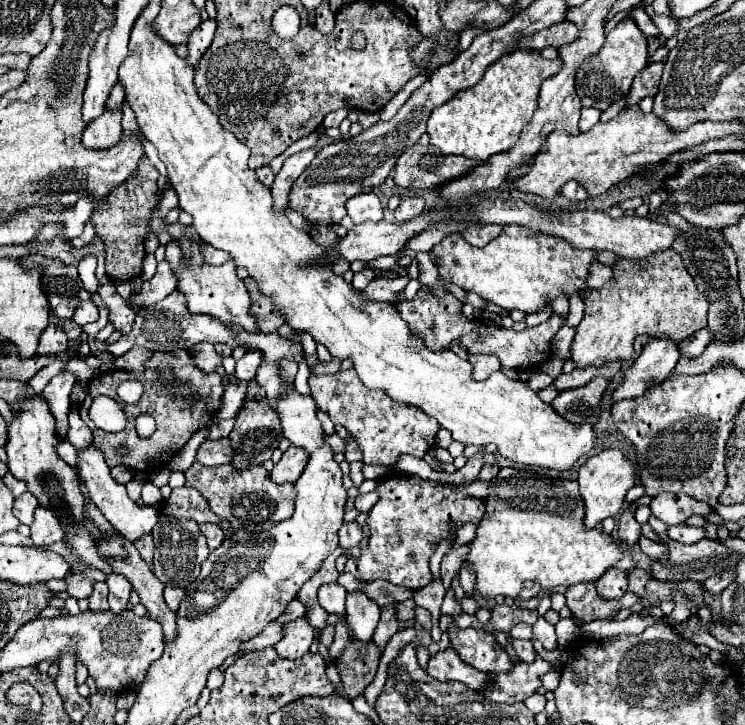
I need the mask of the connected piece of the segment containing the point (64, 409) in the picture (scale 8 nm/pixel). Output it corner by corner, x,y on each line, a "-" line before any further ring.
60,372
54,376
44,388
42,396
50,404
50,412
56,418
56,432
60,432
60,440
68,434
68,412
70,412
70,390
76,384
76,376
68,372

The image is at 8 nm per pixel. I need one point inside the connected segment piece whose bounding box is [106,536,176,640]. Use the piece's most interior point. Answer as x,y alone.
149,588

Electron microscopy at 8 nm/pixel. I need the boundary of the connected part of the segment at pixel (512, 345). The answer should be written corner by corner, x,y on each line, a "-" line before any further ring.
420,290
410,302
400,302
396,308
400,316
408,322
410,330
416,332
428,344
430,350
440,352
446,350
450,342
460,342
470,354
494,354
500,358
504,368
514,368
514,370
542,366
552,354
552,340
556,332
566,324
566,318
552,314
550,320
546,320
544,324
524,328
520,332
516,332
514,328
498,328
482,320
468,320
462,314
462,302
458,302
452,294
446,294
444,298
434,298
426,290

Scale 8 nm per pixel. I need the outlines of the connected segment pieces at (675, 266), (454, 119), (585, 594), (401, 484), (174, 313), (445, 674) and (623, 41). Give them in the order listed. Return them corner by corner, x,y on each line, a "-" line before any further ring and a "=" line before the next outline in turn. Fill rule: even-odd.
656,252
656,256
648,256
648,260
618,258
612,272
612,278
602,288
590,290
588,296
584,296
584,318
578,324
570,350
576,368
602,366
606,360
632,360
632,344
640,334
668,334
674,342
680,342
706,326
708,298
698,292
676,252
=
518,48
514,54
502,56
486,70
484,78
476,86
460,90
446,104
432,110
426,130
430,144
440,148
444,154
460,154
482,162
492,154
512,148
536,110
542,82
554,76
558,68
558,58
544,60
538,50
=
592,582
588,584
574,584
566,590
566,606
570,608
572,616
580,622
592,622
592,620
604,620
614,618
618,610
622,608
620,600
604,600
=
388,476
378,480
380,500
368,512
370,540
368,550
358,558
346,560
346,572
354,574
362,582
378,578
390,580
392,584
420,590
432,582
428,560
442,538
450,536
452,530
462,528
466,522
478,524
484,516
484,504
478,498
470,498
454,484
426,482
420,476
=
176,290
174,294
166,296
164,300
150,304
148,308
142,308
136,314
134,320
134,330
128,336
122,336
116,344
108,346
106,352
112,356
122,356
128,350
132,350
134,346
142,346
148,348
152,352
164,352
164,350
176,350
176,348
192,348
200,342
224,342
230,348
244,348
244,344
236,344
236,332
232,332
232,328
224,328
224,324
220,324
220,320
212,320
212,316
200,316
200,314
192,314
186,308
186,300
184,296
=
446,648
444,652
432,656
426,672
440,682
460,682
472,690
484,688
484,678
488,680
488,674
464,664
452,648
=
624,18
614,30
606,34
606,42
598,54
588,56
576,72
576,92
582,100
582,106
592,106
598,110
606,110
612,102
620,100
632,86
634,76
648,64
646,36
634,24
632,18
-
626,52
634,52
634,56
626,56

